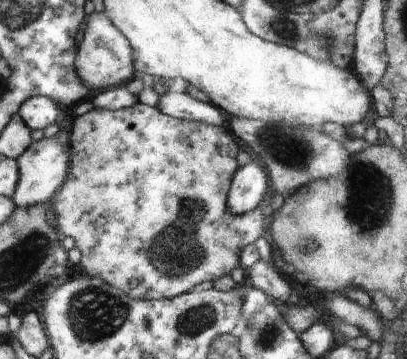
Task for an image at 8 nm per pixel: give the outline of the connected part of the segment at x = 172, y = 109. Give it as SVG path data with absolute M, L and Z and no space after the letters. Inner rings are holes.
M166 91L159 96L158 106L166 115L184 120L200 120L206 124L220 124L227 126L227 116L222 110L194 100L186 92ZM224 120L224 122L222 122Z

